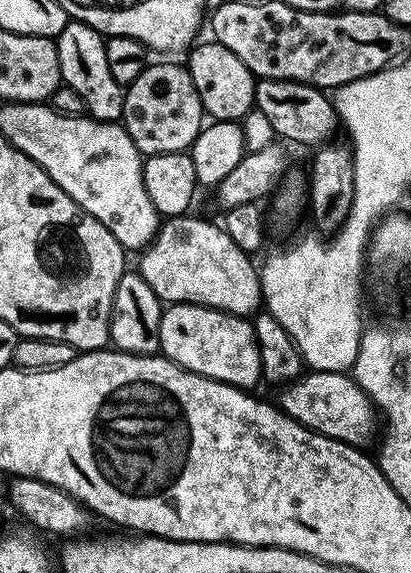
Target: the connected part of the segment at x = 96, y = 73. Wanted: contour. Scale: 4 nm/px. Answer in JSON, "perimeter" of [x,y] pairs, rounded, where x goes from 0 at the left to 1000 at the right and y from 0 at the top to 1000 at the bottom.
{"perimeter":[[[180,33],[165,35],[134,72],[144,98],[144,133],[151,147],[197,166],[204,192],[234,211],[287,213],[299,202],[302,150],[287,148],[265,131],[265,110],[255,105],[255,65],[226,47]]]}

